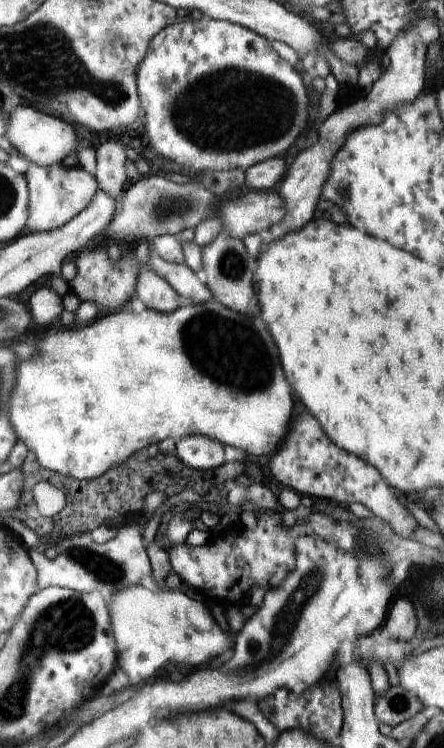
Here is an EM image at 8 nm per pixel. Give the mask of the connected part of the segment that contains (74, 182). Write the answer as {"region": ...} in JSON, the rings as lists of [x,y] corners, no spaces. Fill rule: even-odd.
{"region":[[[30,163],[25,175],[29,190],[28,228],[32,233],[48,232],[64,226],[94,200],[99,189],[97,180],[80,165],[66,170],[61,163],[49,167]]]}

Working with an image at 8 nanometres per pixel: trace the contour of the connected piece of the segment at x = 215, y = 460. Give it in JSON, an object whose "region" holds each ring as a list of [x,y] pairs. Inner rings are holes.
{"region":[[[190,435],[176,443],[178,458],[190,468],[205,471],[224,464],[224,447],[217,440]]]}

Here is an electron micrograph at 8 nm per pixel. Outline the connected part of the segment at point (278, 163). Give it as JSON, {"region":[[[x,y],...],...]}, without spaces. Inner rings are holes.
{"region":[[[275,157],[246,169],[246,182],[254,191],[272,191],[282,182],[287,172],[284,159]]]}

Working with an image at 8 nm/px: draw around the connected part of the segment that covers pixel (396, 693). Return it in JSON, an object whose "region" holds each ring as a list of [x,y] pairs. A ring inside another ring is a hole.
{"region":[[[390,685],[376,698],[372,708],[378,723],[384,722],[388,726],[395,727],[420,712],[424,706],[414,691]]]}

